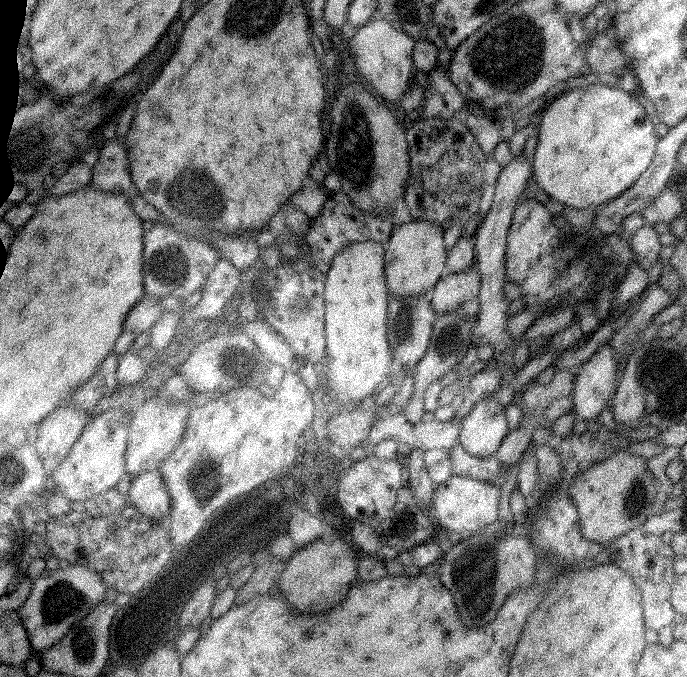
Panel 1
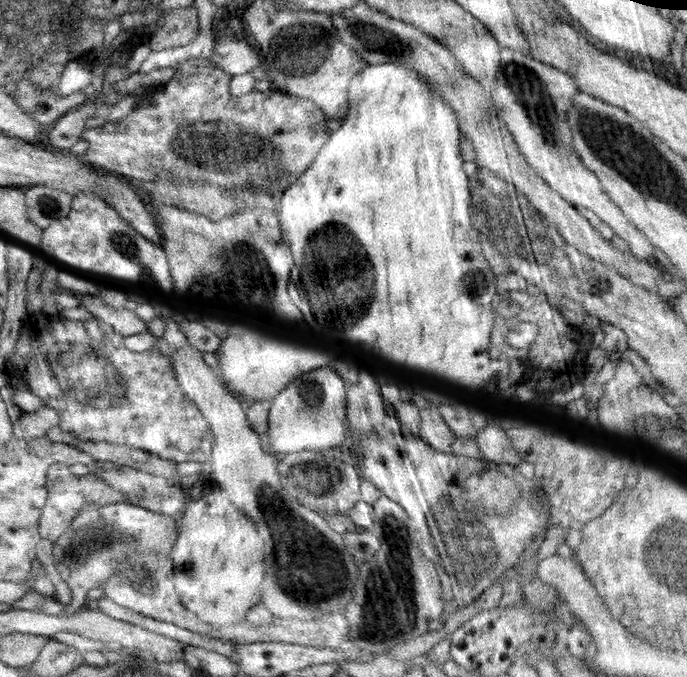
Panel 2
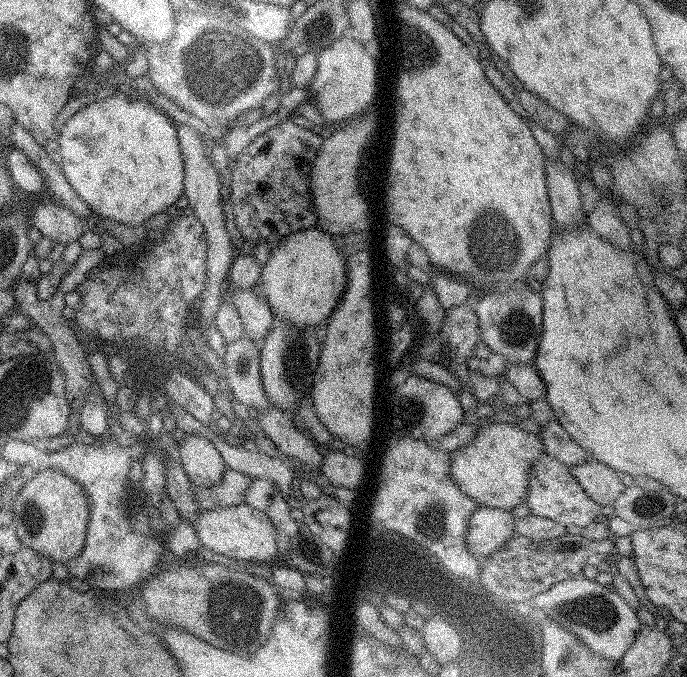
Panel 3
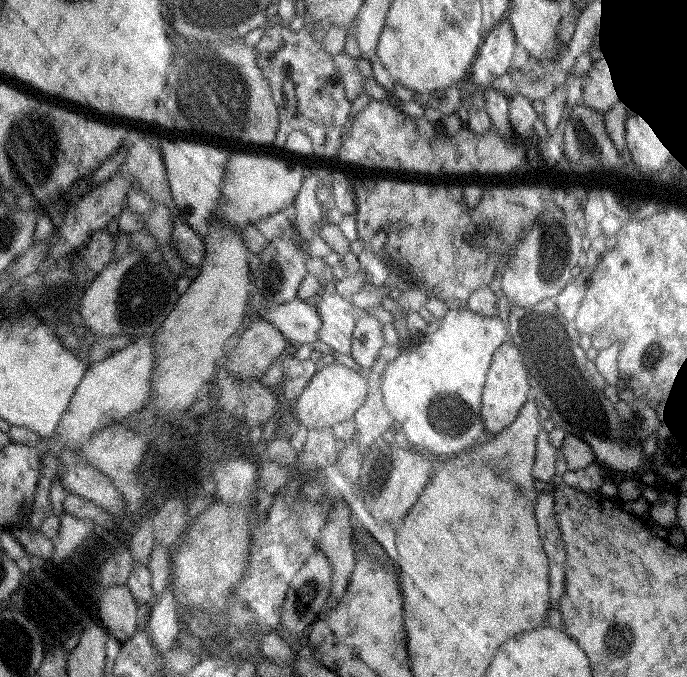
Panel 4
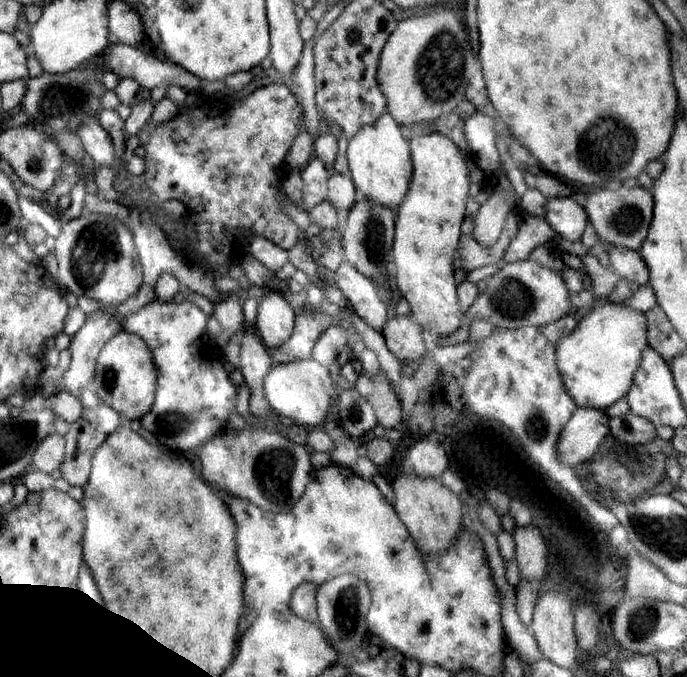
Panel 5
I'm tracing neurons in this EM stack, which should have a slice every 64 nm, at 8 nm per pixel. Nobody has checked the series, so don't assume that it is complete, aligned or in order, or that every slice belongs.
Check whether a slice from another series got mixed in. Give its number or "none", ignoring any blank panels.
2

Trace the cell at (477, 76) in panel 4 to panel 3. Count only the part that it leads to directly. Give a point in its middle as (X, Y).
(25, 174)

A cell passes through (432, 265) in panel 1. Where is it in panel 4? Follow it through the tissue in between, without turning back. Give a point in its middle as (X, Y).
(264, 174)

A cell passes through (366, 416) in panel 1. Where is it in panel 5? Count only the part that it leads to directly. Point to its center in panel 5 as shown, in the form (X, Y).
(407, 343)

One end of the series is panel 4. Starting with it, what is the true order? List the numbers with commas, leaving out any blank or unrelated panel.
4, 5, 3, 1

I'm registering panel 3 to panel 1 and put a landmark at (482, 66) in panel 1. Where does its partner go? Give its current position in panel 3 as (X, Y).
(247, 73)

